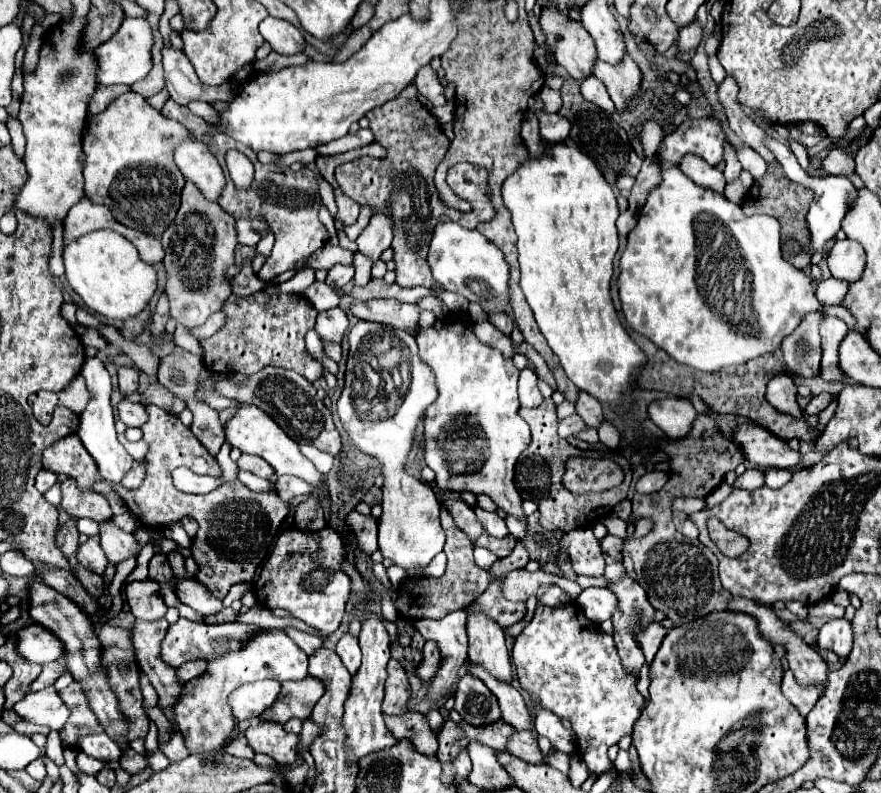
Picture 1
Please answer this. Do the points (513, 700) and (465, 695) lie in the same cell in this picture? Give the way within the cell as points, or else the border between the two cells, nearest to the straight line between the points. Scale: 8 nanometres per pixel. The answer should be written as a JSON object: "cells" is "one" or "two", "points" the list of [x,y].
{"cells":"two","points":[[467,674],[481,679],[495,694],[502,713],[502,719]]}

